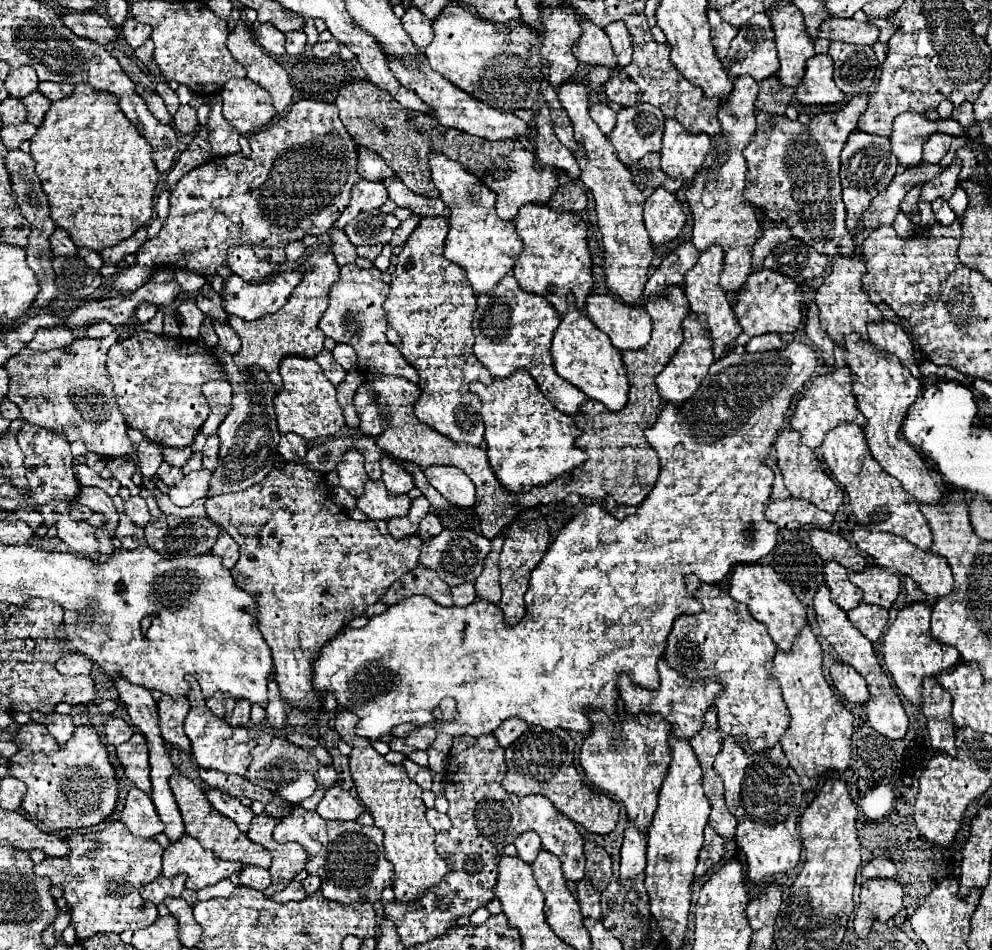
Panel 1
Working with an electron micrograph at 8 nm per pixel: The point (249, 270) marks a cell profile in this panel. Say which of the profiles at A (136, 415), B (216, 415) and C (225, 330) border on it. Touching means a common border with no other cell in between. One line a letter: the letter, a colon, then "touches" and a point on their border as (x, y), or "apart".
A: apart
B: apart
C: apart

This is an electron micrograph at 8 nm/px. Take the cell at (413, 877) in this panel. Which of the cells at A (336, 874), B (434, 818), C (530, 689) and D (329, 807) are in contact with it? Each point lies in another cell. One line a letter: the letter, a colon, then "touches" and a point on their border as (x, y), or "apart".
A: touches (384, 853)
B: touches (429, 823)
C: touches (356, 724)
D: touches (362, 803)

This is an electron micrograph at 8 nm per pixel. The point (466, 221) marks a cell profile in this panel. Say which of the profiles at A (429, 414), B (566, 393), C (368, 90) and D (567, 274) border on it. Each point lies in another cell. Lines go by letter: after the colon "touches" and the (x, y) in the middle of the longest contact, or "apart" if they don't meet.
A: touches (454, 262)
B: touches (495, 285)
C: touches (452, 159)
D: touches (522, 245)

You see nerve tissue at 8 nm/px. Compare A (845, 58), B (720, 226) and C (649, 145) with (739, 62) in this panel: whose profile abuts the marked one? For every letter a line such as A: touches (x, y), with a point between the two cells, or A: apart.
A: apart
B: touches (749, 74)
C: apart

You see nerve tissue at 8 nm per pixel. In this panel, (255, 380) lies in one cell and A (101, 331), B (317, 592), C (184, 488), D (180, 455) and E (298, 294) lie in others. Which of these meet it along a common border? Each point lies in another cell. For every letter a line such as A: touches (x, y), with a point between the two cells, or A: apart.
A: apart
B: touches (247, 487)
C: touches (209, 485)
D: apart
E: touches (263, 372)

